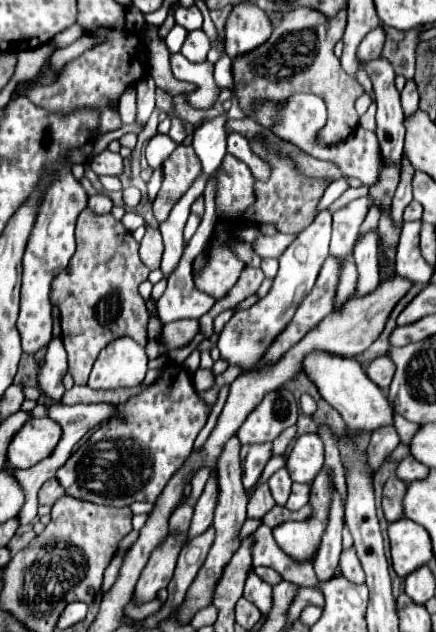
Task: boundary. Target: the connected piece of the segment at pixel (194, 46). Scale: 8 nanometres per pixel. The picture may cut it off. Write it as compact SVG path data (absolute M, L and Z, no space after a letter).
M189 31L187 33L187 39L181 47L181 55L189 61L203 61L205 59L205 53L209 53L211 49L211 41L209 37L205 35L205 31Z

